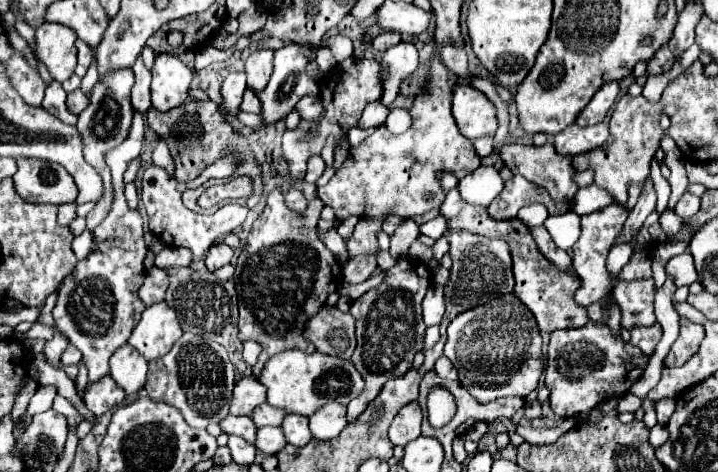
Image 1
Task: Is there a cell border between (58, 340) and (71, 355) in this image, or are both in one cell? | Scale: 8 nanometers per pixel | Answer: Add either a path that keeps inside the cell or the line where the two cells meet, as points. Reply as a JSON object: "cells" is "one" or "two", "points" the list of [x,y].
{"cells":"two","points":[[63,365],[60,358],[62,357],[62,352],[64,352],[64,350],[69,346],[69,343]]}

